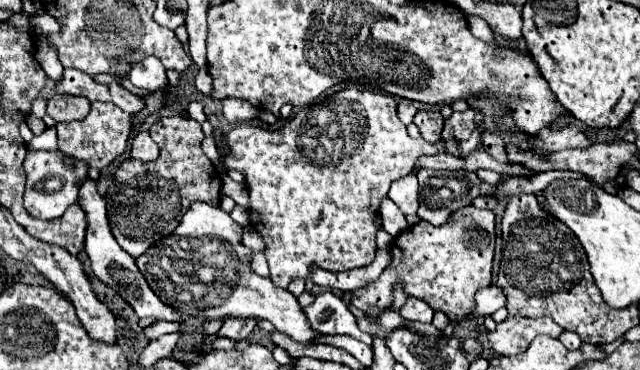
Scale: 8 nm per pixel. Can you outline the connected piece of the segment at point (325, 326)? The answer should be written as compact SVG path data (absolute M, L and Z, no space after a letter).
M326 291L316 297L316 301L308 307L304 307L304 313L312 325L312 329L324 333L324 335L352 335L358 341L372 347L372 337L364 331L358 331L356 317L352 311L344 305L344 301Z

